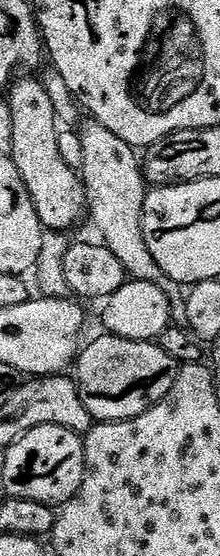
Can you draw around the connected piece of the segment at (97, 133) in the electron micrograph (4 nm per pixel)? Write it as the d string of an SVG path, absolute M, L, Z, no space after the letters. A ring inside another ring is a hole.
M92 120L86 121L86 123L86 126L82 125L79 130L83 144L83 164L79 177L85 188L87 218L93 221L93 226L97 229L98 236L96 235L96 237L119 259L119 264L123 264L126 275L132 281L155 284L159 288L163 288L173 309L173 322L178 326L188 327L186 295L183 293L182 287L178 283L172 282L161 271L159 264L155 264L155 256L151 256L151 248L147 248L147 240L143 240L143 204L147 193L147 183L145 175L141 172L141 158L138 151L134 147L128 146L123 140L119 140L119 136L115 136L115 132L107 132L107 128L103 128L103 124Z

